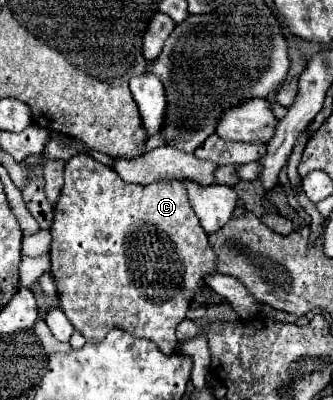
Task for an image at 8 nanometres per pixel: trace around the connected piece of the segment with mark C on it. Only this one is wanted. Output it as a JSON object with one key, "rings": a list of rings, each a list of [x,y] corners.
{"rings":[[[77,154],[75,158],[71,158],[65,164],[65,182],[63,182],[61,196],[55,204],[55,218],[53,218],[53,224],[51,224],[51,236],[53,236],[51,252],[49,252],[51,272],[53,272],[53,278],[57,278],[55,286],[57,286],[57,294],[59,294],[59,300],[61,300],[61,310],[71,320],[75,330],[85,336],[87,342],[101,342],[107,336],[109,330],[121,328],[121,330],[127,330],[127,332],[135,334],[137,338],[147,338],[147,340],[155,342],[159,346],[159,350],[163,350],[163,354],[173,354],[175,352],[175,346],[177,346],[175,330],[179,326],[179,320],[185,320],[185,314],[189,310],[189,302],[193,300],[193,296],[197,292],[203,290],[205,278],[209,274],[215,274],[215,264],[217,264],[217,256],[215,256],[215,252],[211,250],[211,246],[207,242],[207,234],[201,228],[201,222],[195,216],[195,212],[191,208],[191,202],[187,198],[187,190],[185,190],[185,186],[181,186],[181,182],[163,180],[163,182],[155,182],[155,184],[147,184],[147,186],[127,184],[119,178],[119,174],[111,166],[99,164],[99,162],[95,162],[93,158],[89,158],[85,154]]]}

